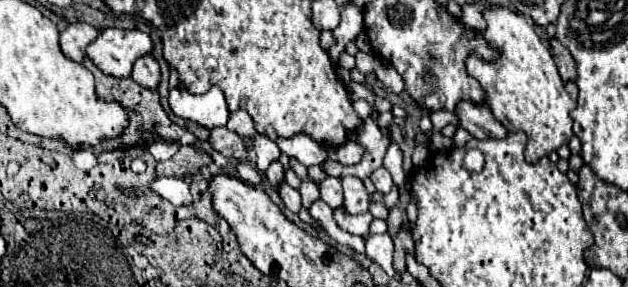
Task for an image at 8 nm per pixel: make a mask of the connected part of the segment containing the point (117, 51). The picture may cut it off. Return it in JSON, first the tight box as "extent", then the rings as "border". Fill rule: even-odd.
{"extent":[86,29,152,77],"border":[[[104,29],[86,49],[94,65],[112,77],[130,77],[132,65],[138,57],[144,57],[152,51],[152,39],[148,33],[138,29]]]}

